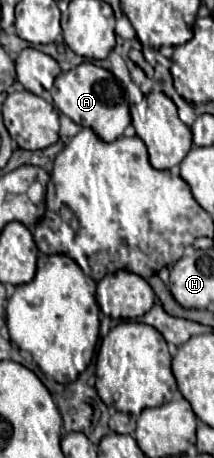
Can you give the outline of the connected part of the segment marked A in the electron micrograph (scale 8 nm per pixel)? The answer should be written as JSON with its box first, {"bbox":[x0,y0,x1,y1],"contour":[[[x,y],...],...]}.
{"bbox":[52,63,130,141],"contour":[[[80,63],[76,69],[62,73],[54,81],[52,89],[54,105],[70,117],[74,123],[82,127],[90,127],[100,139],[114,141],[118,139],[124,129],[130,125],[130,111],[128,101],[124,99],[124,89],[118,83],[118,79],[104,67],[98,67],[94,63]]]}

